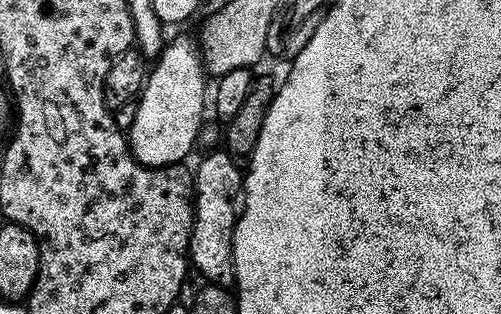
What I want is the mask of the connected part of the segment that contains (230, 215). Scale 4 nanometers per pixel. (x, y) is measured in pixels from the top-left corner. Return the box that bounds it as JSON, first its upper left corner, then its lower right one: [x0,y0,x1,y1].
[188,150,245,289]

